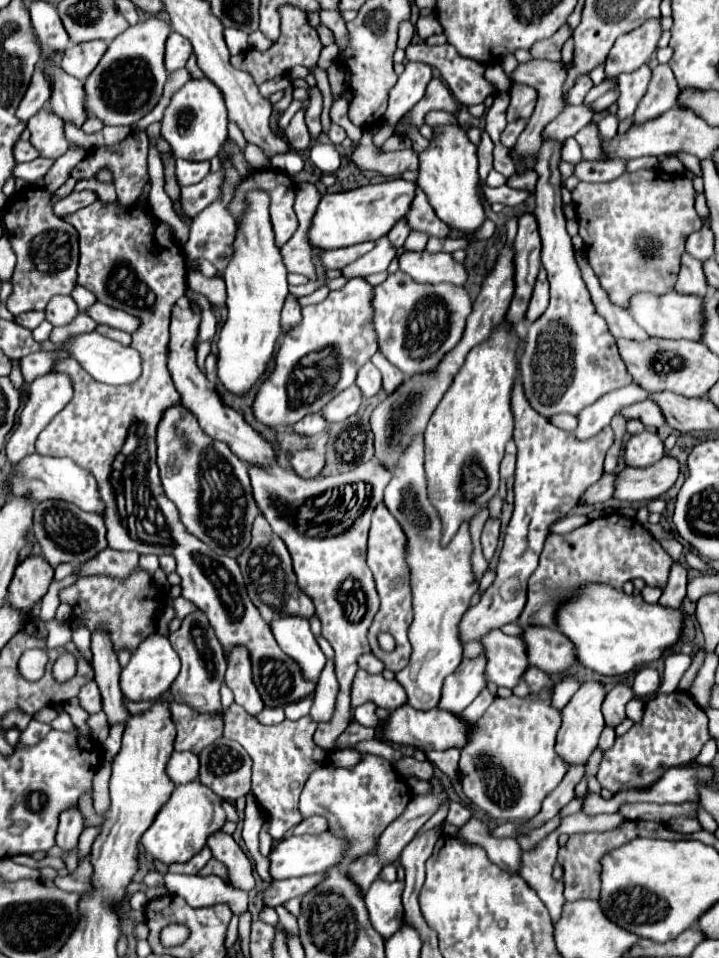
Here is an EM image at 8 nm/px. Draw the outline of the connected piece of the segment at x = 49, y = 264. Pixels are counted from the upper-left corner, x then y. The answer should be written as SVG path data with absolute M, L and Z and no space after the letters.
M29 186L17 198L13 198L5 212L3 222L7 228L11 250L17 256L13 272L13 292L7 300L7 310L15 316L27 310L43 310L49 300L57 294L71 294L77 284L77 264L79 264L79 244L77 230L63 218L55 216L51 196L39 186Z

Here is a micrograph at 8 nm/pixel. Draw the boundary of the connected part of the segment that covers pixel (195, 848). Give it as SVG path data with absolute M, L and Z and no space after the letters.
M189 782L185 786L177 786L171 794L169 802L163 806L163 810L157 814L151 828L143 834L143 846L145 850L163 864L175 864L175 862L187 862L193 858L205 844L207 838L217 834L225 824L225 810L221 806L221 798L203 786L201 782Z

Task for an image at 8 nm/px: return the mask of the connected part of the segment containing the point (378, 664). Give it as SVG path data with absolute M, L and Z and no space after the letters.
M363 654L359 658L359 668L367 670L369 674L381 674L383 672L383 662L379 658L375 658L373 654Z

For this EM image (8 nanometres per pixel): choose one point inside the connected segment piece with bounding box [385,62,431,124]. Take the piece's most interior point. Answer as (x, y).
(410, 87)

